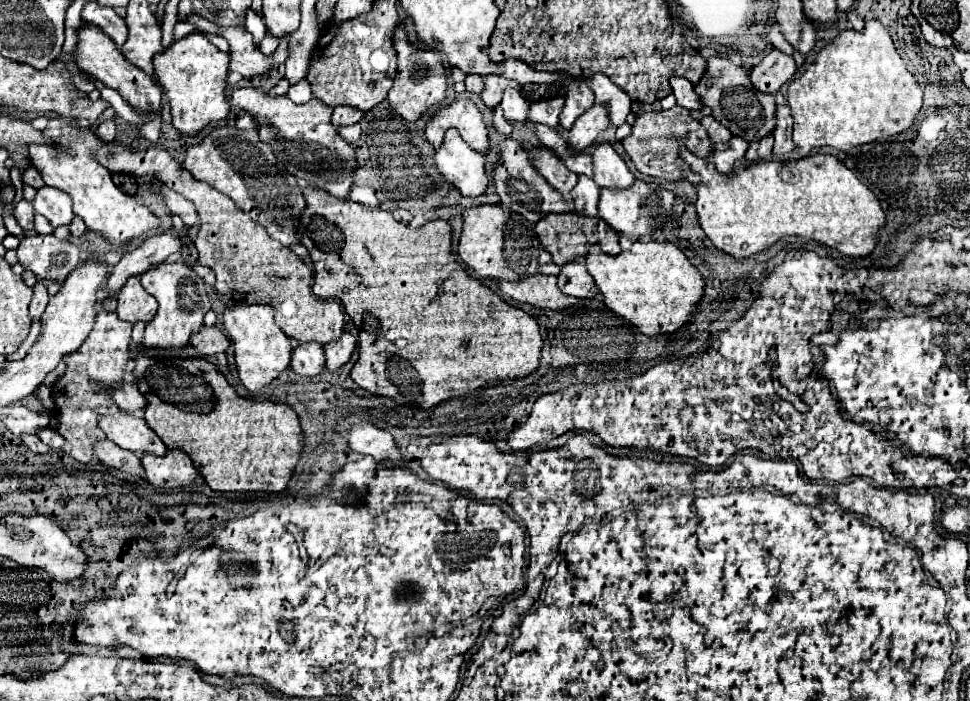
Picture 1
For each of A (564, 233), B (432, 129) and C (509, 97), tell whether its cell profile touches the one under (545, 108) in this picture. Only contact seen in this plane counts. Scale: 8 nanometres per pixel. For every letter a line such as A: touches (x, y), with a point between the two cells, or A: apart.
A: apart
B: apart
C: touches (528, 111)

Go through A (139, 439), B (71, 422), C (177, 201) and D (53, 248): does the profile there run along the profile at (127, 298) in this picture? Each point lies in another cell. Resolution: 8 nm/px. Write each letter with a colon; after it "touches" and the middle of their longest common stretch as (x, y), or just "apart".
A: apart
B: touches (121, 318)
C: apart
D: apart

